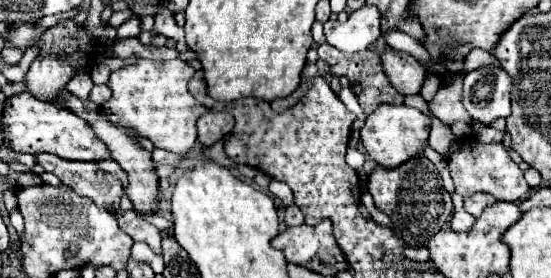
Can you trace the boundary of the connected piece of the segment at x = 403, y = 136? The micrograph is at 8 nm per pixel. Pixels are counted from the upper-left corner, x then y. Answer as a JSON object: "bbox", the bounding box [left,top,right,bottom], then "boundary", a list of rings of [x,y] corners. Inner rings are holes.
{"bbox":[360,104,432,168],"boundary":[[[382,104],[376,112],[372,112],[368,116],[364,128],[360,130],[360,138],[362,138],[362,144],[366,148],[366,154],[376,164],[380,164],[384,168],[396,168],[396,166],[404,164],[406,160],[424,152],[424,146],[426,146],[428,134],[430,134],[430,126],[432,126],[430,116],[422,114],[416,108]]]}

